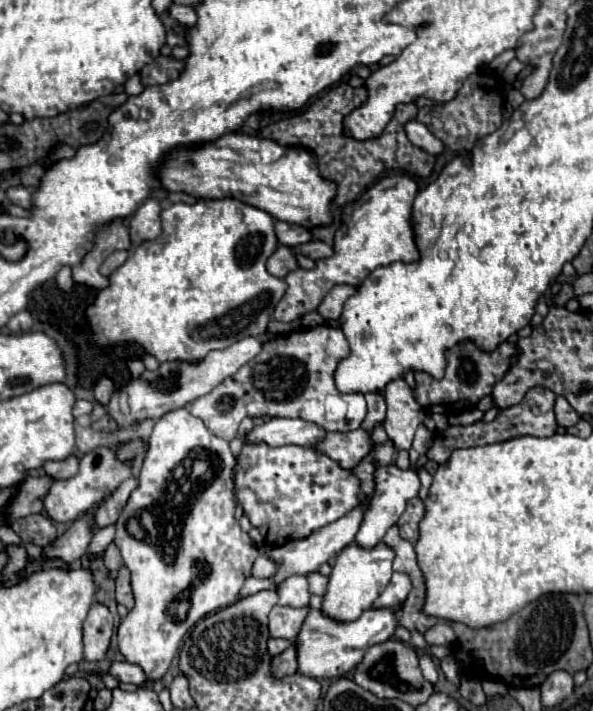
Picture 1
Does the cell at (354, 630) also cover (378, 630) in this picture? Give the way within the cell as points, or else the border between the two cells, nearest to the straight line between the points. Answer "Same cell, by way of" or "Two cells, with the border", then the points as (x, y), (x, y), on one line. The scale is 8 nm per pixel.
Same cell, by way of (367, 625)

